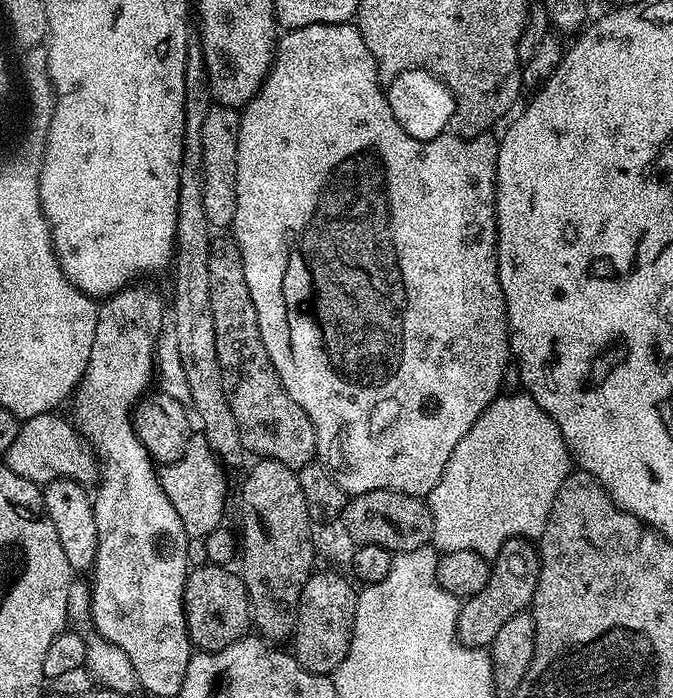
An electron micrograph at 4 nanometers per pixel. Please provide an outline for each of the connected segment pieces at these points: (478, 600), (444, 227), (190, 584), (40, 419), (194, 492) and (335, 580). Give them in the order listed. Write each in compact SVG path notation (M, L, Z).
M524 538L507 540L491 561L486 586L461 603L456 623L456 635L461 642L469 648L487 649L491 646L494 638L498 638L498 630L502 630L502 626L506 626L514 614L529 611L534 590L538 586L539 573L540 554L537 545Z
M349 22L349 23L346 23L346 24L315 24L315 25L314 25L314 26L306 26L306 27L305 27L305 28L294 28L294 29L291 29L291 30L288 30L288 31L285 31L285 32L284 32L284 33L283 33L283 35L281 35L281 36L280 36L280 37L279 37L279 40L278 40L278 43L277 43L277 45L276 45L276 47L275 47L275 49L274 49L274 55L273 55L273 58L272 58L272 66L271 66L271 68L269 68L269 70L268 70L268 76L267 76L267 77L266 77L266 78L265 78L265 80L264 80L264 84L263 84L263 86L262 86L262 87L261 87L261 88L260 88L260 89L259 89L259 90L258 90L258 94L257 94L257 95L256 95L256 96L255 96L255 98L253 98L253 99L252 99L252 101L251 101L251 102L250 102L250 103L248 103L248 104L246 104L246 105L244 105L244 107L243 107L243 109L242 109L242 111L241 111L241 112L240 112L240 133L239 133L239 134L238 134L238 162L237 162L237 163L236 163L236 209L235 209L235 210L234 210L234 222L233 222L233 223L232 223L232 227L231 227L231 229L230 229L230 232L231 232L231 235L232 235L232 236L233 236L233 237L234 237L234 239L235 239L235 242L236 242L236 244L237 244L237 245L238 245L238 246L239 246L239 248L240 248L240 253L241 253L241 254L242 254L242 266L243 266L243 267L244 267L244 269L245 269L245 270L246 270L246 286L250 286L250 298L254 298L254 310L258 310L258 330L259 330L259 331L260 331L260 333L261 333L261 334L262 334L262 342L263 342L263 343L264 343L264 345L265 345L265 346L266 346L266 354L270 354L270 362L274 362L274 370L275 370L275 371L276 371L276 373L277 373L277 374L278 374L278 378L279 378L279 379L280 379L280 381L281 381L281 382L282 382L282 386L283 386L283 387L284 387L284 389L286 389L286 390L287 390L287 392L288 392L288 393L289 393L289 394L290 394L290 398L294 398L294 402L298 402L298 406L302 406L302 410L306 410L306 414L307 414L307 415L308 415L308 417L309 417L309 418L310 418L310 422L311 422L311 423L312 423L312 425L313 425L313 426L314 426L314 430L315 430L315 431L316 431L316 454L317 454L317 457L318 457L318 460L319 460L319 463L321 463L321 464L323 464L323 465L324 465L324 467L325 467L325 468L327 468L327 469L328 469L328 471L329 471L329 472L331 472L331 473L332 473L332 477L333 477L333 478L334 478L334 482L338 482L338 486L339 486L339 487L340 487L340 489L342 489L342 491L343 491L343 492L344 492L344 493L345 493L345 494L347 494L347 495L348 495L348 496L349 496L349 497L354 497L354 496L361 496L361 495L362 495L362 494L366 494L366 493L367 493L367 492L373 492L373 491L374 491L374 490L382 490L382 489L383 489L383 488L389 488L389 489L390 489L390 490L394 490L394 491L395 491L395 492L401 492L401 493L402 493L402 494L406 494L406 495L407 495L407 496L418 496L418 497L421 497L421 498L427 498L427 496L429 496L429 495L430 495L430 494L431 494L431 493L432 493L432 491L433 491L433 490L434 490L434 486L438 486L438 478L442 478L442 470L446 470L446 462L450 462L450 454L454 454L454 446L458 446L458 442L462 442L462 434L466 434L466 430L470 430L470 426L474 426L474 422L478 422L478 418L479 418L479 417L480 417L480 416L481 416L481 415L482 415L482 413L484 413L484 412L485 412L485 411L486 411L486 410L487 410L487 409L488 409L488 407L490 407L490 405L492 405L492 402L493 402L493 400L495 400L495 399L496 399L496 397L497 397L497 396L499 396L499 395L501 395L501 384L502 384L502 382L503 382L503 374L504 374L504 372L505 372L505 370L506 370L506 369L507 369L507 368L508 368L508 366L509 366L509 365L510 365L510 337L509 337L509 334L508 334L508 312L507 312L507 311L506 311L506 309L505 309L505 308L504 308L504 295L503 295L503 294L502 294L502 286L501 286L501 285L500 285L500 266L499 266L499 264L497 264L497 263L496 263L496 149L497 149L497 147L498 147L498 144L497 144L497 141L496 141L496 140L495 140L495 139L494 139L494 140L493 140L493 141L492 141L492 140L491 140L491 138L490 138L490 137L491 137L491 135L488 135L488 134L476 134L476 135L473 135L473 136L472 136L472 137L471 137L471 138L464 138L464 139L468 139L468 140L459 140L459 138L458 138L458 137L456 137L456 136L450 136L450 135L451 135L451 134L443 134L443 135L440 135L440 136L439 136L439 137L437 137L437 138L436 138L436 139L434 139L434 140L428 140L428 141L419 141L419 140L418 140L418 138L412 138L412 137L411 137L411 136L410 136L410 134L408 134L408 133L407 133L407 132L406 132L406 130L404 130L404 129L403 129L403 128L402 128L402 126L400 126L400 125L399 125L399 124L398 124L398 119L397 119L397 118L394 118L394 114L392 114L392 113L391 113L391 108L390 108L390 106L389 106L389 105L388 105L388 102L387 102L387 98L386 98L386 96L385 96L385 89L384 89L384 88L383 88L383 87L382 87L382 84L381 84L381 88L380 88L380 84L379 84L379 82L380 82L380 83L381 83L381 80L382 80L382 77L381 77L381 75L380 75L380 73L379 73L379 72L377 72L377 70L376 70L376 63L375 63L375 62L374 62L374 58L373 58L373 57L372 57L372 55L371 55L371 54L370 54L370 50L366 50L366 42L362 42L362 34L361 34L361 33L360 33L360 31L359 31L359 30L358 30L358 29L356 29L356 25L355 25L355 23L352 23L352 22Z
M201 564L201 568L193 567L189 571L184 583L184 617L193 649L217 652L249 635L252 609L248 607L243 579L237 573L235 576L231 567Z
M51 412L38 414L23 421L10 450L6 450L6 454L2 457L3 464L14 470L18 478L26 478L37 486L55 480L77 480L85 486L91 485L91 480L93 483L96 476L97 461L84 437L69 421L68 424L60 414Z
M203 434L188 437L188 448L170 465L159 473L160 485L164 487L166 498L178 510L189 537L203 538L221 527L224 507L228 504L228 480L224 477L225 465L221 463Z
M313 571L306 586L302 586L294 635L290 640L297 662L307 672L319 676L335 673L336 667L346 658L350 650L354 630L357 589L355 587L352 589L353 581L347 575L339 576L339 571L332 571L334 572Z

